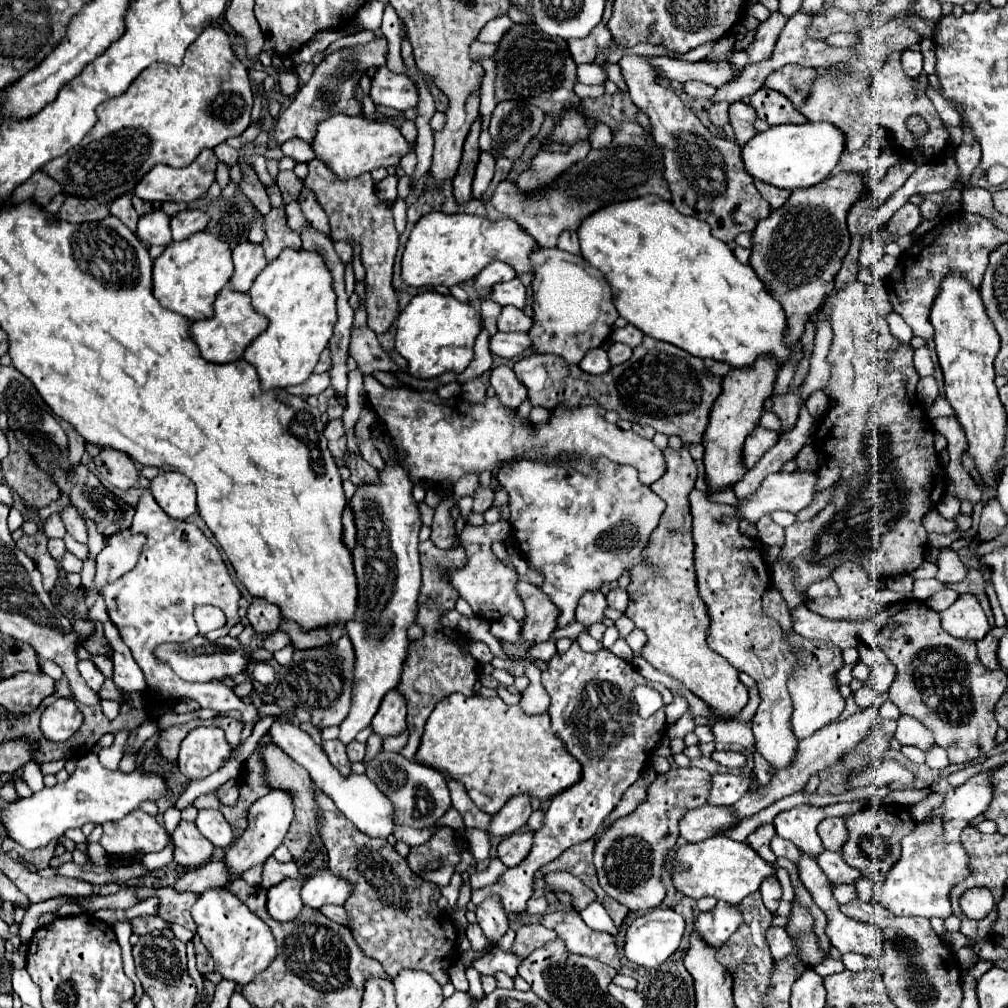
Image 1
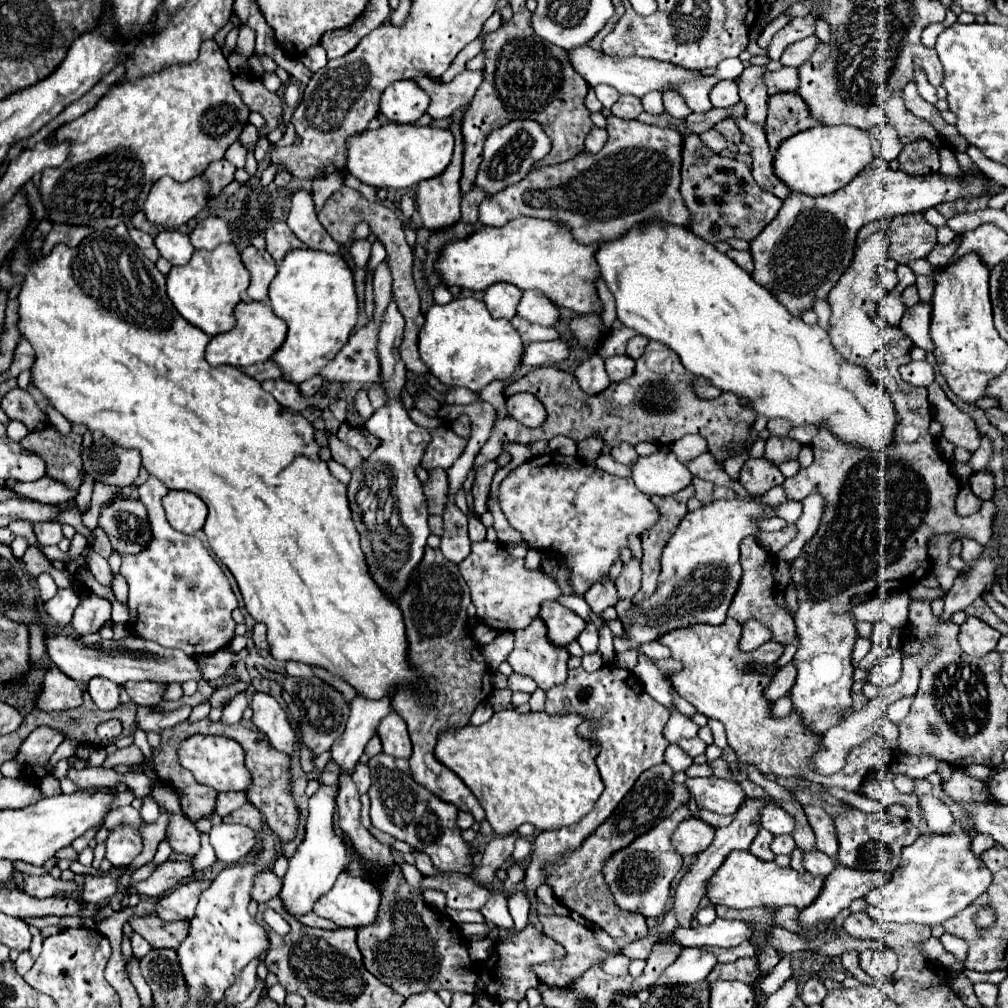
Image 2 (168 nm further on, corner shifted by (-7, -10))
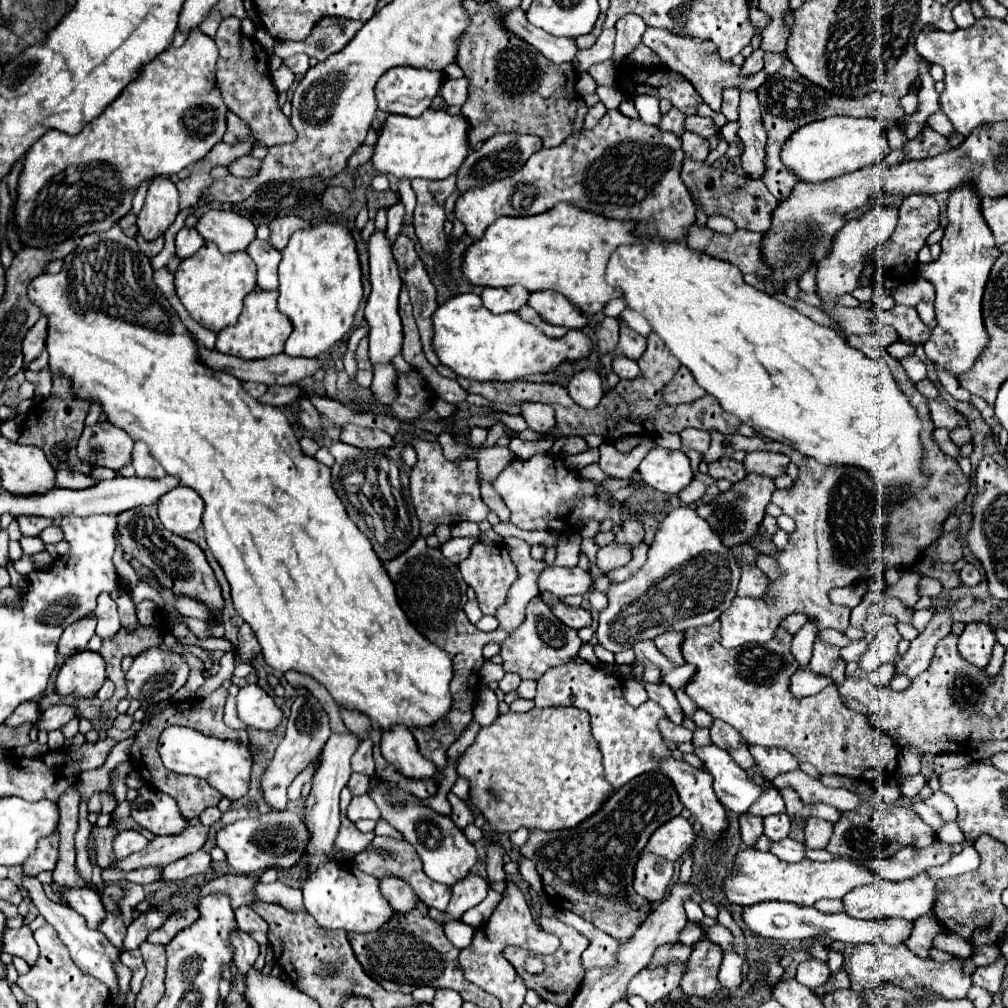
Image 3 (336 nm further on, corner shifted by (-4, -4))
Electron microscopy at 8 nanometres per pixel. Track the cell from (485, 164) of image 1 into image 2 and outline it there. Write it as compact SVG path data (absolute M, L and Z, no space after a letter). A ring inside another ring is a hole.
M472 188L466 198L462 198L462 220L468 224L474 224L478 220L478 206L482 200L486 200L488 194L480 188Z

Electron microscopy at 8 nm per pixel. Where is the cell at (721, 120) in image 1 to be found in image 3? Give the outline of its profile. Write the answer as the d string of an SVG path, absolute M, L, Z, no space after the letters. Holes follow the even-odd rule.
M685 132L681 136L683 140L683 152L685 152L685 158L693 158L693 160L705 160L707 154L709 154L709 142L697 134L691 134L691 132Z

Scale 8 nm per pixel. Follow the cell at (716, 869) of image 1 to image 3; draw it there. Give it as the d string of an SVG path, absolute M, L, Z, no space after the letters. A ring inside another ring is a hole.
M747 848L737 854L737 872L725 880L727 900L741 906L751 906L757 902L793 902L799 906L813 906L821 898L843 898L849 890L865 884L877 882L877 874L867 866L857 866L847 858L835 858L829 862L783 862L771 852L761 852L757 848Z

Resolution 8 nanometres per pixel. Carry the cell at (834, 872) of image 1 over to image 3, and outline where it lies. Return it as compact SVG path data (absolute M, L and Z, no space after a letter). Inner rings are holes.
M785 838L781 842L773 842L769 852L775 854L777 858L785 860L785 862L801 862L801 860L805 860L803 846L799 842L795 842L795 840L791 840L791 838Z

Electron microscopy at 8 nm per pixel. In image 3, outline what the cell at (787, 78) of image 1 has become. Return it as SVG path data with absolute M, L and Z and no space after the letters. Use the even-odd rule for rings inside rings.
M647 28L643 42L659 56L659 62L663 66L683 74L689 82L693 82L695 90L701 94L701 98L715 112L719 112L719 108L721 108L721 92L725 88L737 88L741 82L747 80L747 78L739 78L739 70L741 70L739 66L735 66L733 62L725 62L725 60L717 58L713 42L709 42L709 40L677 36L669 30L661 30L661 28Z

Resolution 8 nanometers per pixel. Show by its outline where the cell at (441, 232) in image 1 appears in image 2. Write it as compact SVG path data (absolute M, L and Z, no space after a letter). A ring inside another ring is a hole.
M516 218L502 228L484 226L466 238L446 242L438 252L434 272L448 288L458 286L468 290L484 290L496 282L510 282L520 290L528 290L522 292L518 314L528 322L554 326L558 320L558 310L552 302L566 306L576 314L602 312L602 304L594 288L594 280L598 276L598 264L594 260L596 250L596 244L576 244L572 234L556 222Z

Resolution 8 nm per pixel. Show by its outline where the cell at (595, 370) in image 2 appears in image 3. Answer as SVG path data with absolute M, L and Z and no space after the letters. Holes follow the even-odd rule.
M583 370L579 372L567 386L569 396L573 398L573 402L577 402L581 408L595 408L601 398L603 398L603 390L601 390L601 380L599 374L595 370Z

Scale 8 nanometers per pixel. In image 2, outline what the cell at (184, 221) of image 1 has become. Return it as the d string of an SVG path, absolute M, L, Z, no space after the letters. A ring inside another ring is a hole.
M208 216L196 224L196 228L190 234L190 242L196 250L214 250L222 242L230 242L232 234L228 230L226 220Z

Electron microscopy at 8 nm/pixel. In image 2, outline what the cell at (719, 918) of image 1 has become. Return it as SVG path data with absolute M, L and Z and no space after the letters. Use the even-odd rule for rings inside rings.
M698 946L694 948L684 948L682 954L674 964L670 964L660 980L654 986L664 986L664 984L694 984L704 980L712 968L718 964L716 954L706 952Z

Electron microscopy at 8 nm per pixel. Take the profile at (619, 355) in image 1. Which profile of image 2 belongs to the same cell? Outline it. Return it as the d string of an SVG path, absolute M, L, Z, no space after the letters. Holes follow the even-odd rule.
M628 354L622 356L612 356L606 360L606 372L612 382L622 382L632 376L634 372L634 360Z

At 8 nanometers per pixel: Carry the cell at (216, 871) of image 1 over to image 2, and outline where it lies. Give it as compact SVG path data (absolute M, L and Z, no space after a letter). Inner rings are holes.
M192 880L178 886L158 902L158 916L162 920L186 920L194 916L200 894L208 888L208 880Z

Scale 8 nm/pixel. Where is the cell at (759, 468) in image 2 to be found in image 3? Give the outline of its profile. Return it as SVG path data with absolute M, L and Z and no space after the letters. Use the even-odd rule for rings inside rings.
M747 474L741 482L733 484L733 488L729 488L729 492L721 492L721 494L715 496L717 508L721 506L723 510L715 510L707 518L707 522L709 522L709 526L713 526L713 530L717 530L717 534L721 534L721 542L727 548L733 548L733 546L739 546L739 544L757 540L757 548L763 554L777 552L777 548L773 546L771 540L759 538L759 524L761 524L761 520L765 516L765 506L771 502L773 490L775 490L773 480L769 480L765 476L757 476L757 474Z

